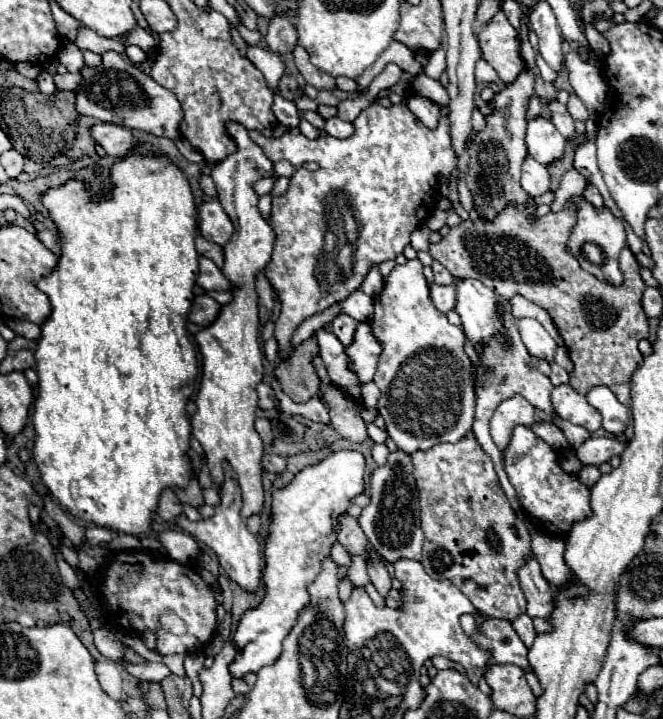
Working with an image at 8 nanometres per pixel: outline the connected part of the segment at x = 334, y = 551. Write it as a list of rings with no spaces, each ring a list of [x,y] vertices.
[[[336,541],[331,548],[331,557],[338,566],[349,567],[351,565],[351,558],[344,547]]]

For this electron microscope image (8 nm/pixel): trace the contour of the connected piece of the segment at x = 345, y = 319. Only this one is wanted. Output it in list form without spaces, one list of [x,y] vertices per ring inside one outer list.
[[[339,314],[339,316],[335,316],[333,318],[333,322],[331,322],[331,332],[341,340],[341,344],[351,344],[351,340],[353,340],[353,332],[355,332],[355,328],[357,328],[357,322],[351,318],[351,316],[345,316],[345,314]]]

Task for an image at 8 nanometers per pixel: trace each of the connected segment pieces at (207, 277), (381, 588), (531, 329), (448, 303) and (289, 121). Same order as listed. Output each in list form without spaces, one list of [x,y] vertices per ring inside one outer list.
[[[199,258],[199,276],[197,286],[205,290],[227,290],[229,280],[221,274],[221,270],[207,258]]]
[[[367,560],[367,572],[369,572],[371,582],[373,582],[373,586],[377,588],[377,592],[379,592],[381,596],[387,596],[387,592],[389,592],[389,588],[391,588],[391,578],[389,578],[385,566],[383,566],[381,562]]]
[[[519,318],[517,320],[517,326],[519,326],[521,340],[527,346],[529,354],[531,356],[537,356],[537,358],[543,358],[547,362],[553,362],[557,344],[547,334],[547,330],[535,318]]]
[[[431,284],[429,286],[429,296],[431,296],[431,302],[433,306],[447,314],[449,310],[453,310],[455,306],[455,288],[453,286],[439,286],[439,284]]]
[[[275,92],[273,96],[273,104],[271,104],[271,110],[275,112],[275,118],[279,124],[283,126],[297,126],[299,124],[299,114],[297,114],[297,108],[291,100],[285,100],[279,92]]]

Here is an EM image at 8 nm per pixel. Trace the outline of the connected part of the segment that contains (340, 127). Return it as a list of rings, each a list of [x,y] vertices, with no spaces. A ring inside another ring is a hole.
[[[337,116],[326,120],[324,130],[328,135],[341,139],[351,136],[355,131],[351,122],[344,122]]]

